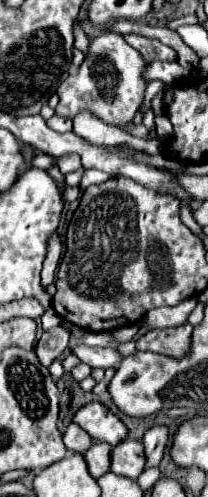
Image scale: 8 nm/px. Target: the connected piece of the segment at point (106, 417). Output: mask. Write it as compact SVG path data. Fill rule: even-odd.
M90 402L82 406L76 412L74 422L98 442L108 442L116 446L128 438L128 428L124 426L124 422L100 402Z

